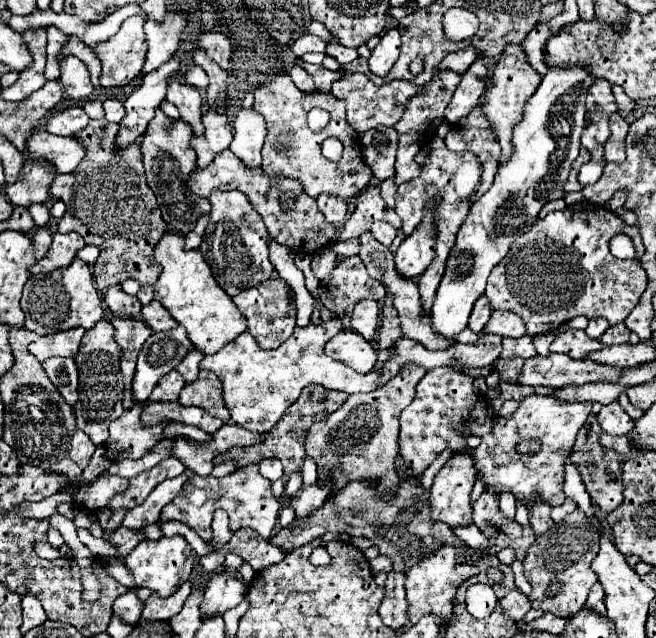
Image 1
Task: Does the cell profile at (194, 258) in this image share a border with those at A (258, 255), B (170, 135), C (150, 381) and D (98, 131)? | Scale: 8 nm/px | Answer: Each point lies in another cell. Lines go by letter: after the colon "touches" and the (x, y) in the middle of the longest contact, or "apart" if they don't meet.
A: touches (212, 274)
B: touches (176, 232)
C: touches (187, 335)
D: touches (155, 259)

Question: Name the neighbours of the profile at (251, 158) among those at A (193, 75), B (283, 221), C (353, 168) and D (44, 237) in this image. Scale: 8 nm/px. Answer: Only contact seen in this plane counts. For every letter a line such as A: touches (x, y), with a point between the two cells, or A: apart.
A: apart
B: touches (241, 161)
C: touches (264, 136)
D: apart

